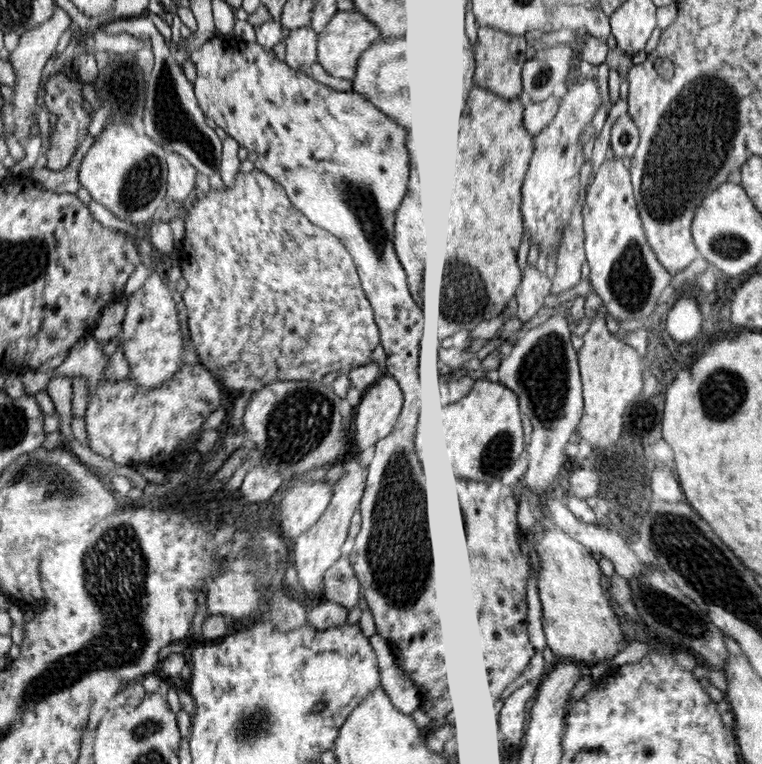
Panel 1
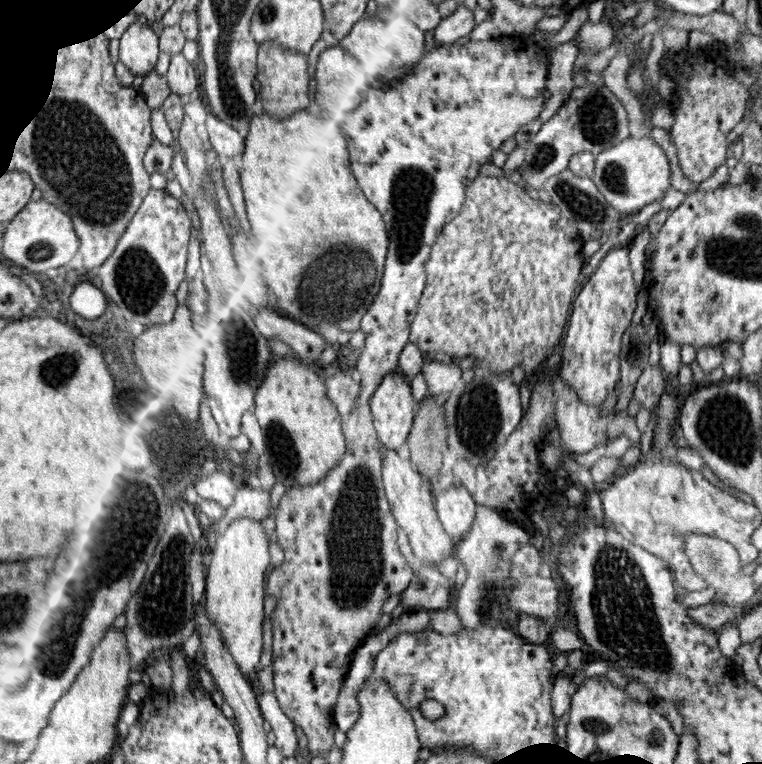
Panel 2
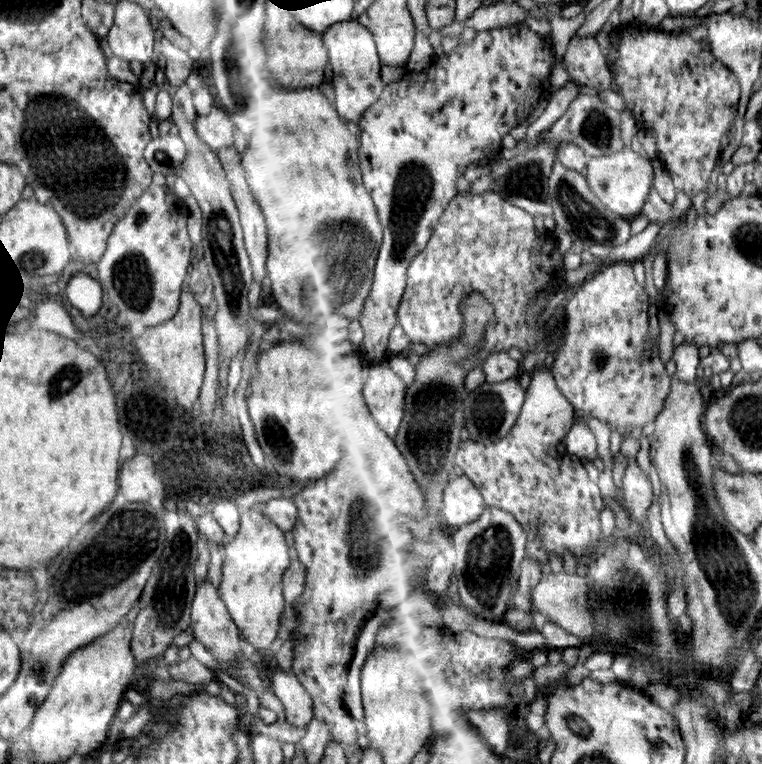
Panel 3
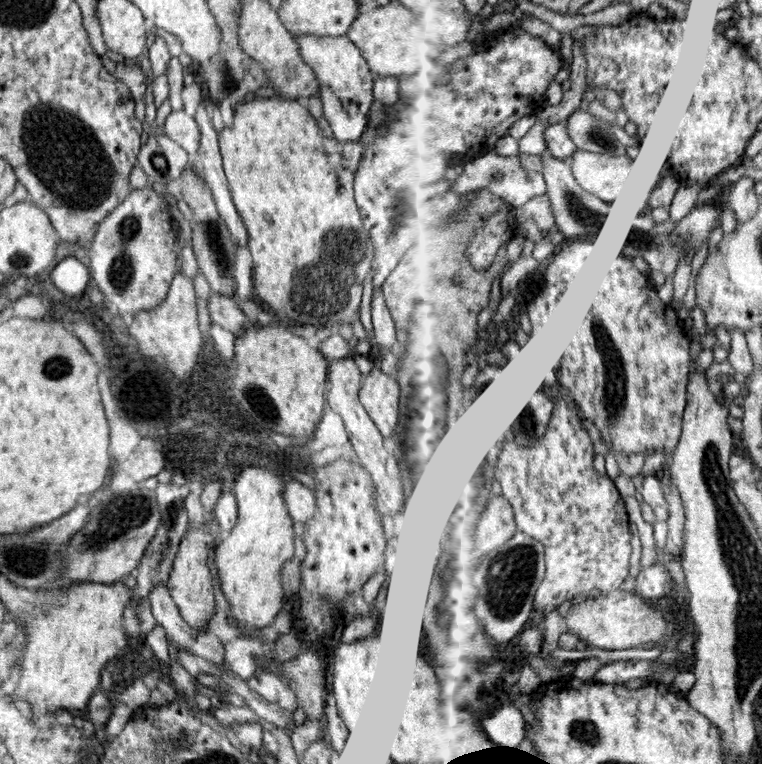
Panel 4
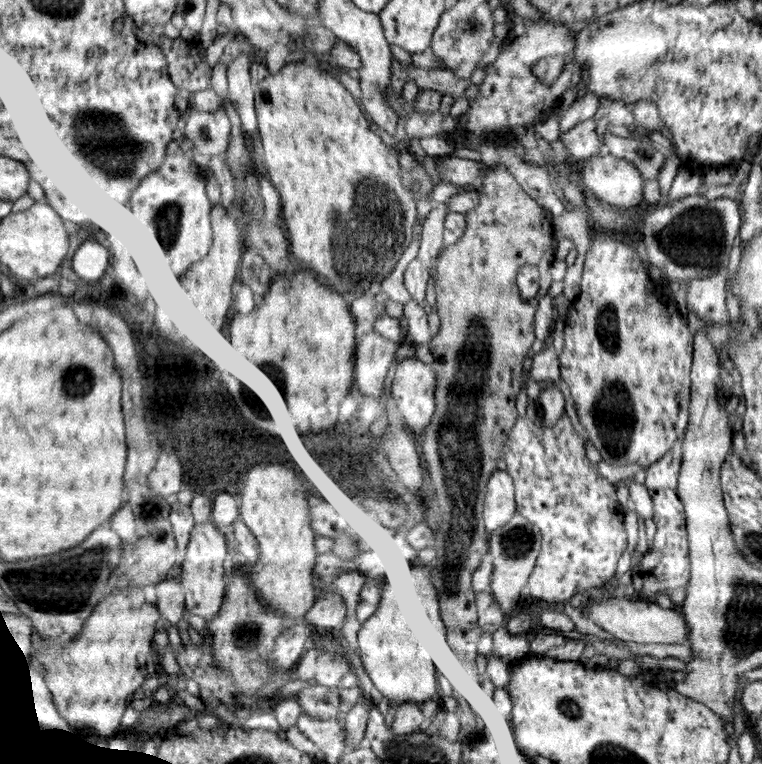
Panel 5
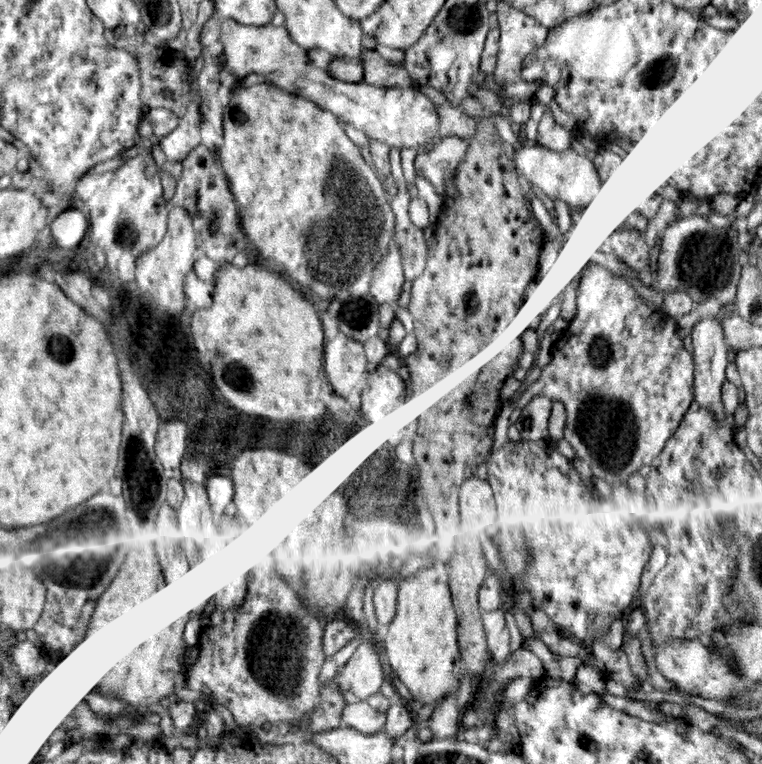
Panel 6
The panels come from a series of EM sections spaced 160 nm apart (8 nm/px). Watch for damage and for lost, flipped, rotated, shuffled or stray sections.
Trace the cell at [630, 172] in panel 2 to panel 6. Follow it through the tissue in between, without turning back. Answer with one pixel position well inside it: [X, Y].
[565, 176]

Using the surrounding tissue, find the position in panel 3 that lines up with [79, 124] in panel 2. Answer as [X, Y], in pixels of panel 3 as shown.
[61, 119]

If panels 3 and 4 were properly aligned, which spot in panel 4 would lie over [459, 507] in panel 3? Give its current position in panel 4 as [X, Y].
[484, 530]

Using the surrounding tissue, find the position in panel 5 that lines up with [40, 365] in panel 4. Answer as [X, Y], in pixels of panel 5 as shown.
[54, 383]

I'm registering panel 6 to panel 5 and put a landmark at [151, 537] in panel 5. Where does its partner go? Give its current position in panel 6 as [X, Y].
[140, 515]

